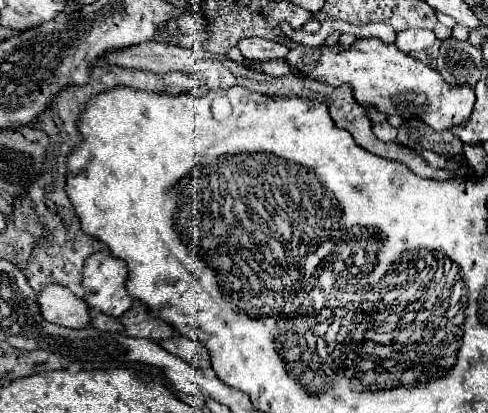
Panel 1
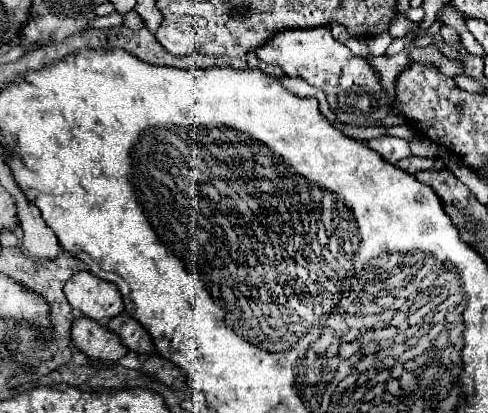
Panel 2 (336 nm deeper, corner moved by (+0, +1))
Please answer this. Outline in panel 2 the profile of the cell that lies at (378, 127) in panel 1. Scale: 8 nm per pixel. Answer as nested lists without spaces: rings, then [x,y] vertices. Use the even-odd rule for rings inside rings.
[[[380,136],[368,142],[368,146],[372,150],[376,150],[380,156],[384,156],[390,164],[398,164],[402,158],[406,158],[410,154],[408,148],[408,140],[404,138],[396,138],[396,136]]]

